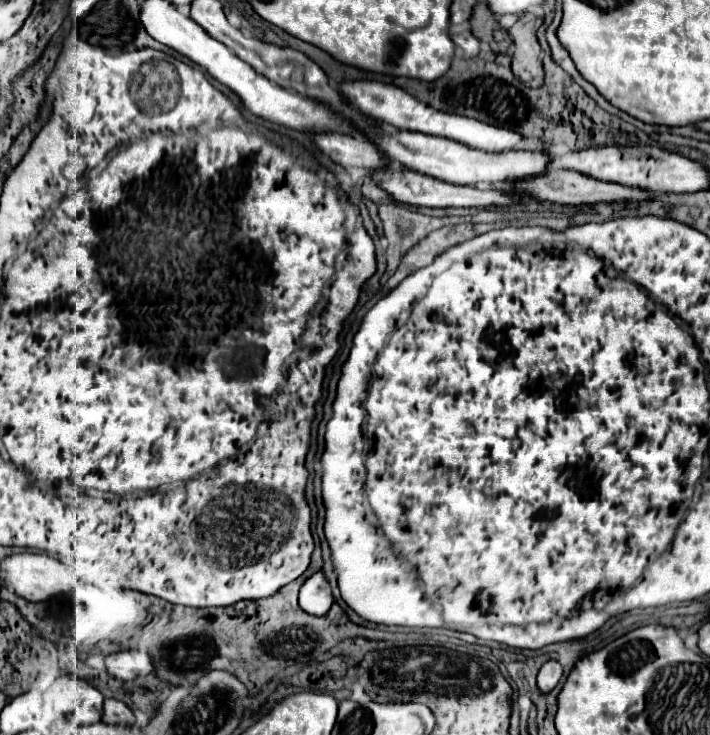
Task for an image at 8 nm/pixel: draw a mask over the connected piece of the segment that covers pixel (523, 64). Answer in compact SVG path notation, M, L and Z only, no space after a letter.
M522 14L518 22L508 30L516 52L512 56L512 74L526 86L540 88L544 84L544 70L540 62L540 44L536 40L536 30L542 26L542 18L532 14Z

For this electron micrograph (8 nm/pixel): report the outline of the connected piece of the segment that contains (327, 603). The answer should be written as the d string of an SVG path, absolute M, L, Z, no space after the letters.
M322 572L312 574L300 588L300 608L304 608L312 616L324 616L330 612L332 604L334 604L332 590L324 574Z

